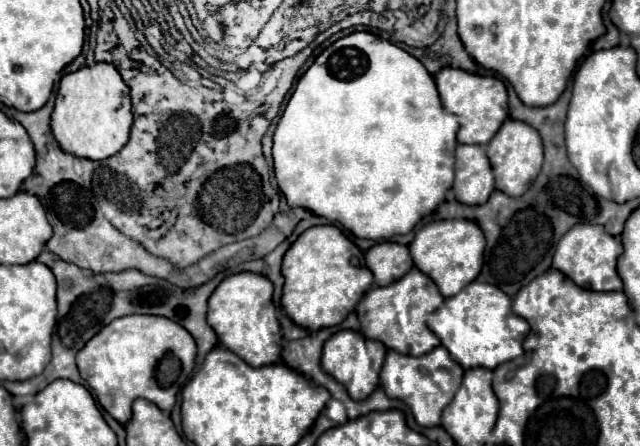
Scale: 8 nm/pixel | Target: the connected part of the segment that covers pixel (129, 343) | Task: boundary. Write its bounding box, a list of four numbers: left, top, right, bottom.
[77,314,197,424]

